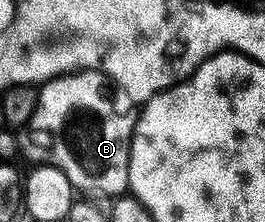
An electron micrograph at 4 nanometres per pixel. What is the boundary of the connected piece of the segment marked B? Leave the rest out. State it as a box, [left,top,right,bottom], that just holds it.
[22,70,138,198]

